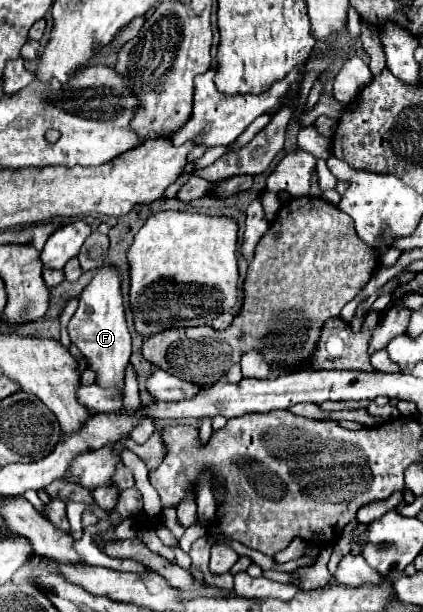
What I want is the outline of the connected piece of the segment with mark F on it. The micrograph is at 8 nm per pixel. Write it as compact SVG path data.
M104 267L96 273L92 283L84 289L78 301L78 309L68 323L70 341L84 355L88 369L96 373L96 385L104 389L122 389L124 373L132 353L130 333L124 319L124 305L120 293L120 279L116 267Z

